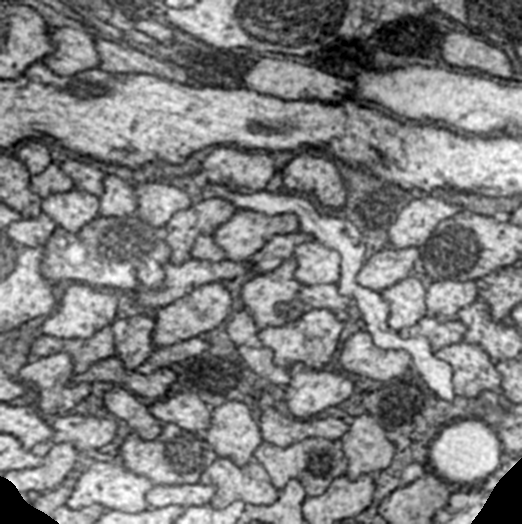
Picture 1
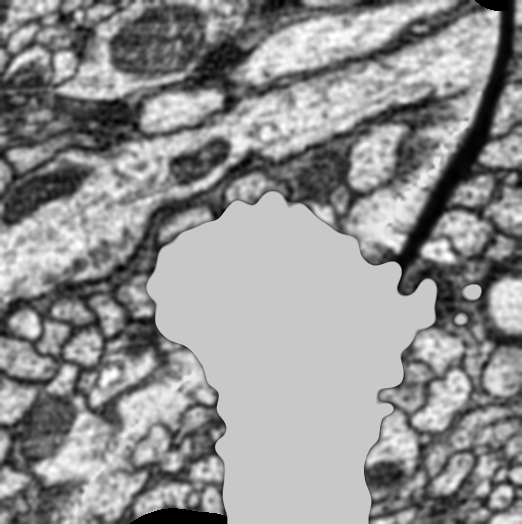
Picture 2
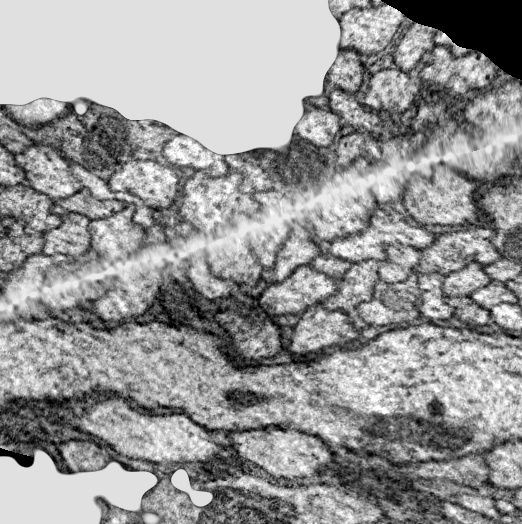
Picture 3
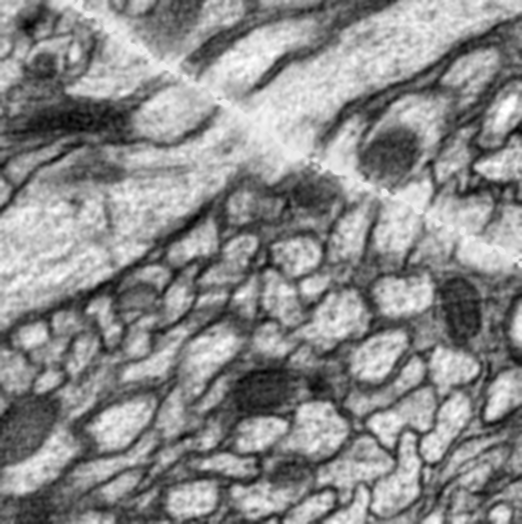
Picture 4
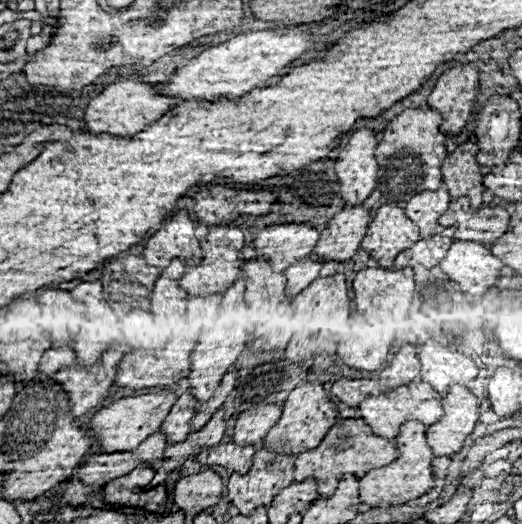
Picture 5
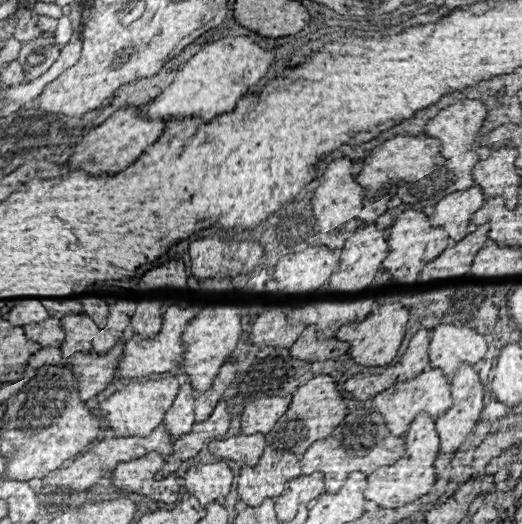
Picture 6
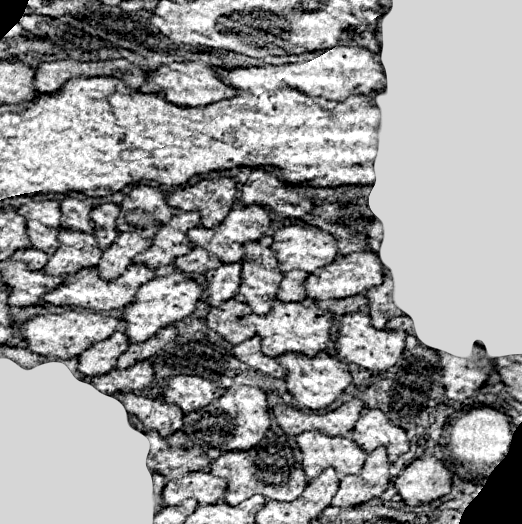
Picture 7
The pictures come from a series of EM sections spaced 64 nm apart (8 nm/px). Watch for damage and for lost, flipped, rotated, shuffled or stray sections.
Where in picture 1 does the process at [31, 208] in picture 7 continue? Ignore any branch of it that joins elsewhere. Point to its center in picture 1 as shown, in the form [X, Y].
[33, 154]

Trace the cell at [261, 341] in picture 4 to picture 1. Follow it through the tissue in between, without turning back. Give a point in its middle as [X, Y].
[240, 329]

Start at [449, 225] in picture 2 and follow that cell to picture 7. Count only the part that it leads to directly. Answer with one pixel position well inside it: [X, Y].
[466, 367]

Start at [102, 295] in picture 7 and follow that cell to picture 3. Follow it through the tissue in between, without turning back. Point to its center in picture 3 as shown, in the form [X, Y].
[389, 227]

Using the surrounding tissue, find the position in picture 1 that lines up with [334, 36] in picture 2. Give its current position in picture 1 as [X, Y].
[442, 99]

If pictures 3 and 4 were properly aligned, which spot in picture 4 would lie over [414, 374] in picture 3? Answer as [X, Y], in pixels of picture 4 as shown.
[104, 227]

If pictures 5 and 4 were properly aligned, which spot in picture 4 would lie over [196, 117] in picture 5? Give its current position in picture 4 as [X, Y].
[226, 122]

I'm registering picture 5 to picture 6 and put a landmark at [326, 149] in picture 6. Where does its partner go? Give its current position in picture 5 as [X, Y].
[345, 123]

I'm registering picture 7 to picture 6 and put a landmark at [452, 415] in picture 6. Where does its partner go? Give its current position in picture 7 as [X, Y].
[355, 480]

